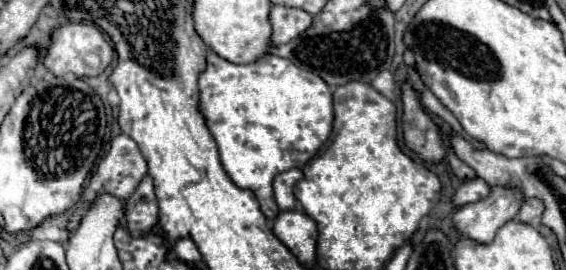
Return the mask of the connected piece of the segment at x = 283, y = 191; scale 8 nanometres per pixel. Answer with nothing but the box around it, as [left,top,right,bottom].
[274,167,304,211]

